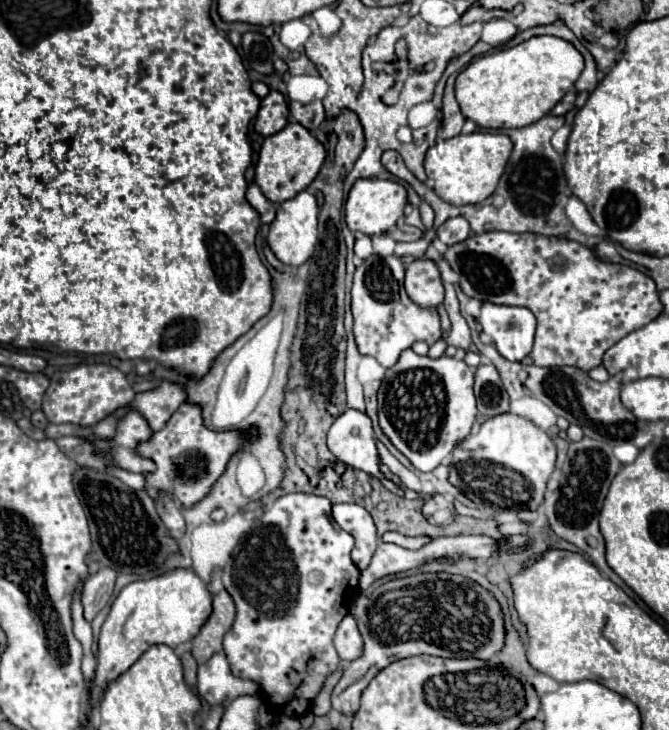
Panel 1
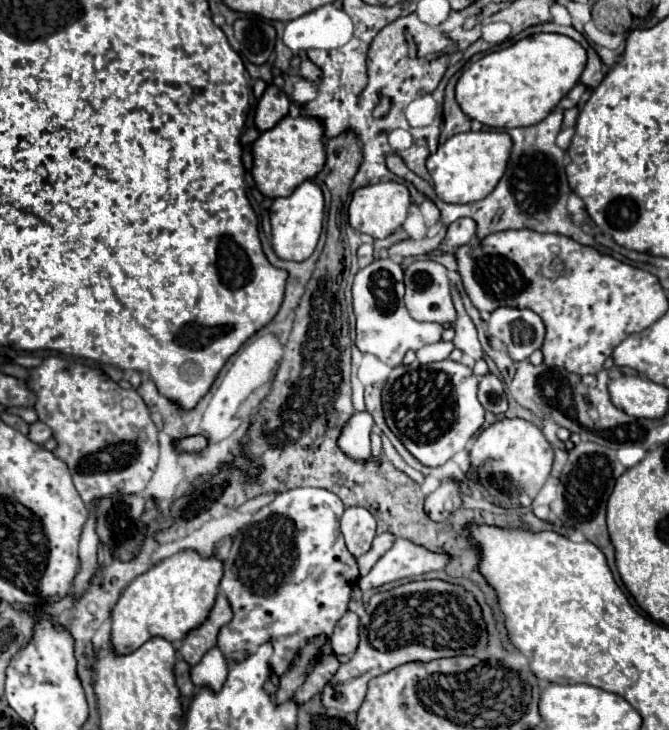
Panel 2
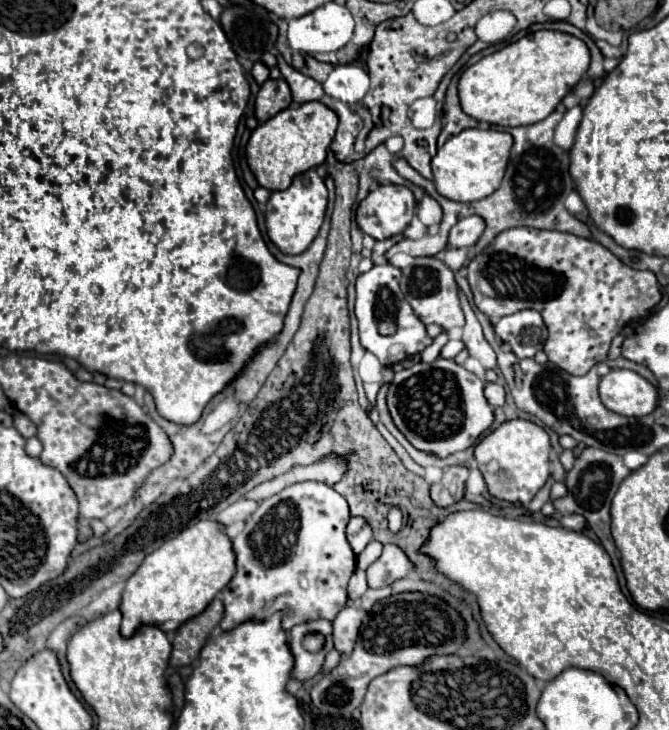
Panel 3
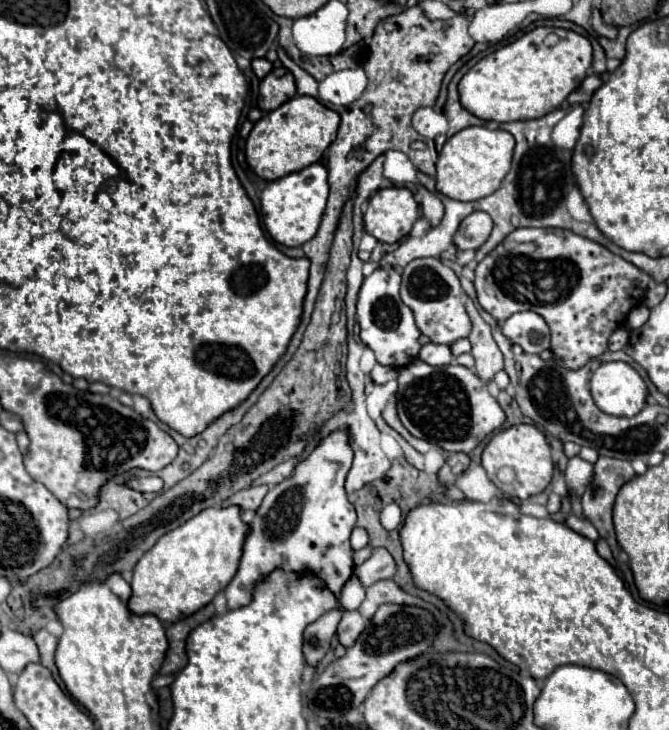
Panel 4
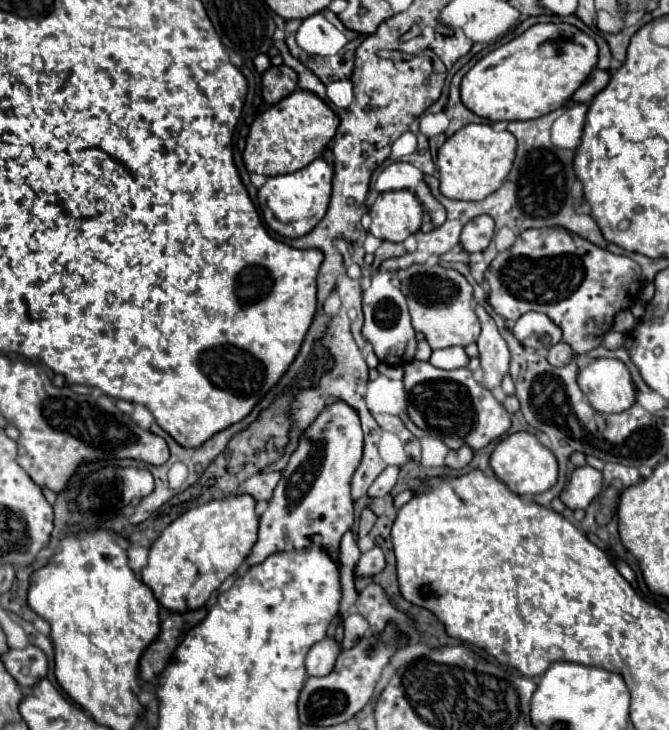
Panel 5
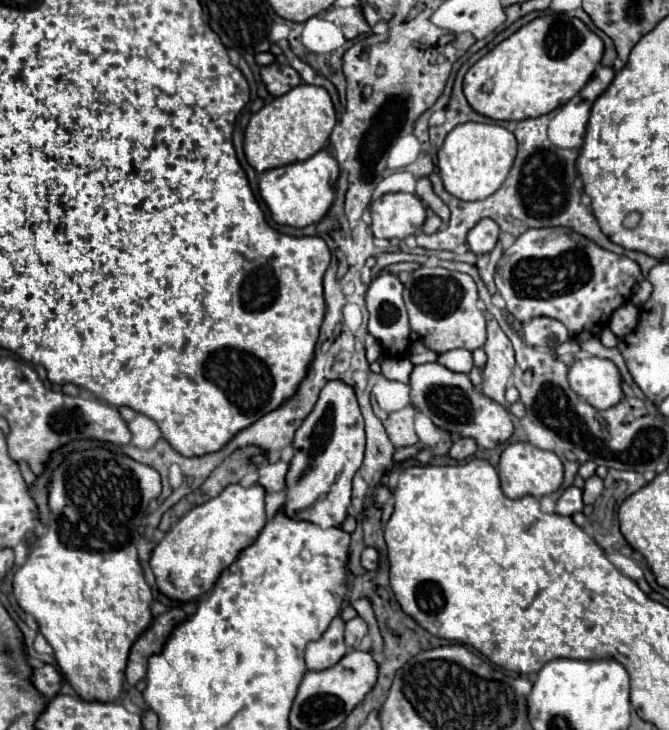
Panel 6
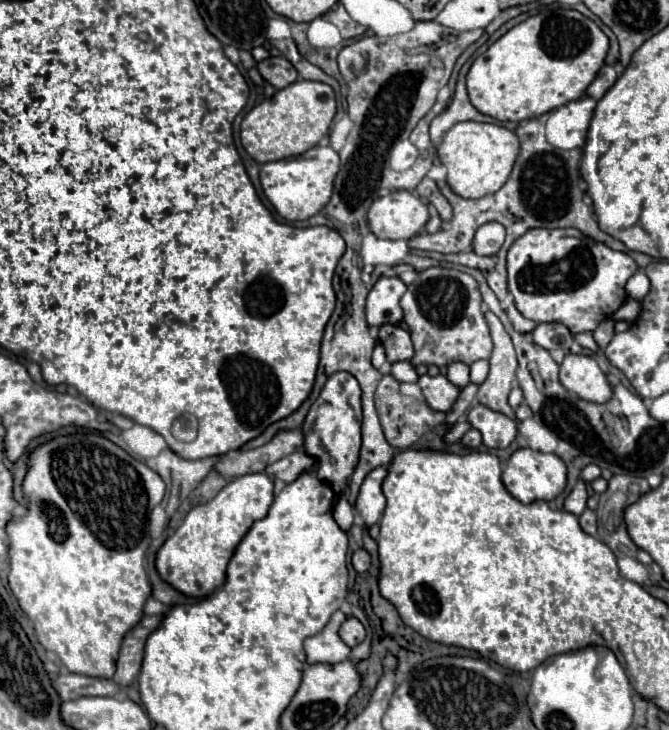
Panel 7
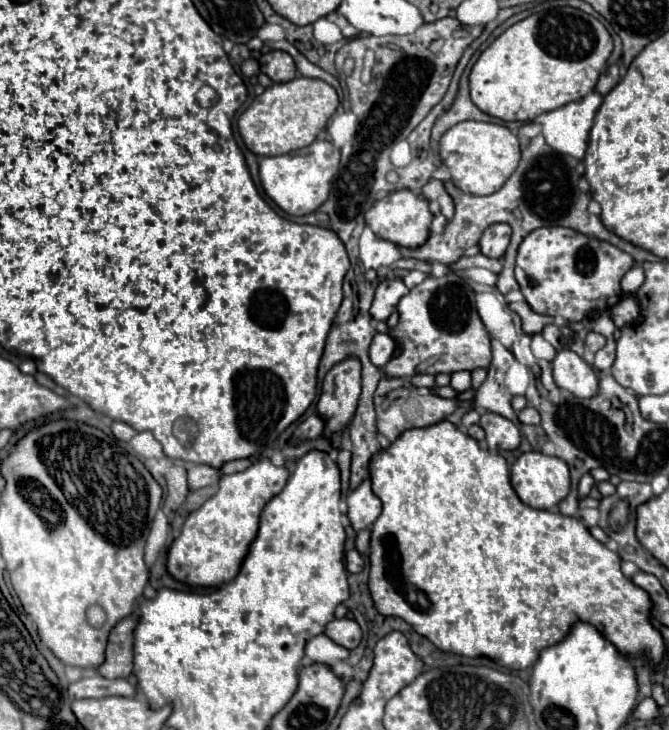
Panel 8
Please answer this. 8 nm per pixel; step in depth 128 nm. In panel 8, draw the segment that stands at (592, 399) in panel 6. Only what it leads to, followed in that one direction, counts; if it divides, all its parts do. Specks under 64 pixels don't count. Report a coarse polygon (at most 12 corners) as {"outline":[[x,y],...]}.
{"outline":[[576,352],[552,360],[554,380],[578,398],[598,392],[598,372]]}

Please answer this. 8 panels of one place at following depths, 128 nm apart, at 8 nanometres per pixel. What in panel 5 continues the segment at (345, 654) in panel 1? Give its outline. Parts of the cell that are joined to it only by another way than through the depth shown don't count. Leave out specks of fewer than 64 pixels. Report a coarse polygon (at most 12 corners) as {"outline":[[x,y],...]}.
{"outline":[[360,614],[344,618],[344,648],[352,648],[366,632]]}

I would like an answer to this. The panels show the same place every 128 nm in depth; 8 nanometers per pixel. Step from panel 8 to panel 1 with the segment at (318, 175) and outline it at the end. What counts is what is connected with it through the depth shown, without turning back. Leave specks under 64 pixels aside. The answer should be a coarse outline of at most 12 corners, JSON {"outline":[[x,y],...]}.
{"outline":[[310,192],[276,206],[268,246],[302,266],[318,244],[318,204]]}

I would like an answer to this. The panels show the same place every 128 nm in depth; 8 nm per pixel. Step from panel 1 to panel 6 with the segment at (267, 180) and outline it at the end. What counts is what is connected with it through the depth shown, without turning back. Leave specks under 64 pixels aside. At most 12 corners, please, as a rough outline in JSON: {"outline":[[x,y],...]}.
{"outline":[[300,84],[250,118],[246,160],[258,174],[324,148],[336,112]]}

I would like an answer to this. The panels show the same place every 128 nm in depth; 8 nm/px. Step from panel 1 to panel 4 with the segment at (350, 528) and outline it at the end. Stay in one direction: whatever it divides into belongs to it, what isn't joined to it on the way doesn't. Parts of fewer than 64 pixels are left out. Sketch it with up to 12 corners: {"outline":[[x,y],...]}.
{"outline":[[354,528],[350,542],[354,550],[368,544],[368,532],[364,528]]}

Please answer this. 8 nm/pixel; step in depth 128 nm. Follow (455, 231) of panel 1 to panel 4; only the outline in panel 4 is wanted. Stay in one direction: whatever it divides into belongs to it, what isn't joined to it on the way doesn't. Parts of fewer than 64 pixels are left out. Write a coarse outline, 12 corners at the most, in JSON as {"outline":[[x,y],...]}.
{"outline":[[472,212],[460,222],[454,244],[478,250],[490,236],[492,218]]}

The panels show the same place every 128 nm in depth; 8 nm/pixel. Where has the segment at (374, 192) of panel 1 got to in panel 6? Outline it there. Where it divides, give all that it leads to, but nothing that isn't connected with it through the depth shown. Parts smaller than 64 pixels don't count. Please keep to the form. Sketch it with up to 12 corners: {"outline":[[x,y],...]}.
{"outline":[[404,192],[374,200],[372,234],[404,240],[426,220],[420,198]]}

